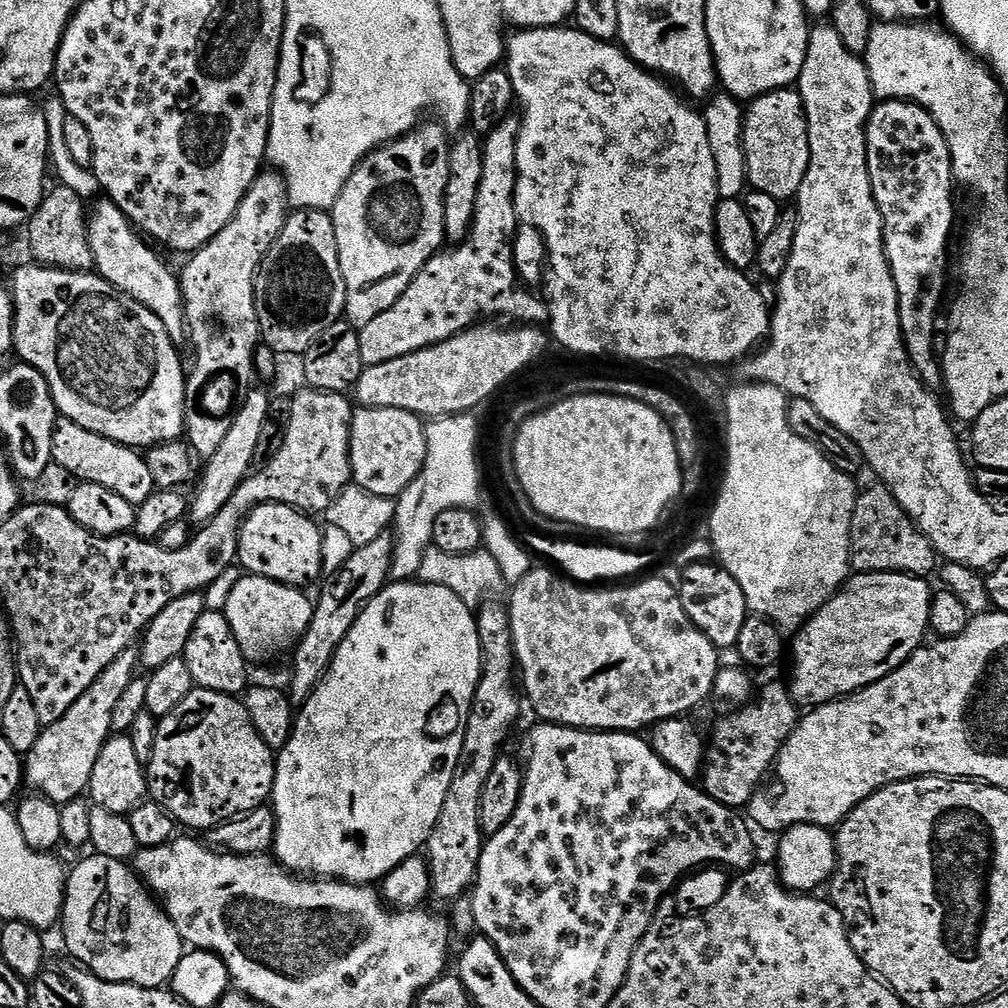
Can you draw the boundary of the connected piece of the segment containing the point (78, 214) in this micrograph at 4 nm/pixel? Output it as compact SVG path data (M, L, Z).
M57 185L45 195L43 202L26 225L32 258L43 267L64 271L91 271L93 251L90 250L86 206L80 196L66 187Z

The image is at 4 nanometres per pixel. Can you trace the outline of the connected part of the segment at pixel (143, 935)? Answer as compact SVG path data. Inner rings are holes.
M88 854L73 872L71 869L67 873L62 928L63 924L64 944L69 954L76 959L73 961L110 982L137 984L143 988L164 988L171 981L186 951L184 940L178 934L174 922L154 899L144 881L125 861L105 856Z

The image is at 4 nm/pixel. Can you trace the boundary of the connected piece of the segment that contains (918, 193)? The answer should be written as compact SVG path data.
M885 100L885 101L883 101L883 102L880 102L880 103L877 103L877 104L876 104L876 105L875 105L875 107L873 107L873 109L872 109L872 113L871 113L871 114L870 114L870 118L869 118L869 119L868 119L868 129L867 129L867 130L866 130L866 154L867 154L867 155L868 155L868 169L869 169L869 170L870 170L870 182L871 182L871 183L872 183L872 193L873 193L873 194L874 194L874 202L878 202L878 210L879 210L879 211L880 211L880 213L881 213L881 214L882 214L882 222L883 222L883 223L884 223L884 249L885 249L885 250L886 250L886 258L887 258L887 259L888 259L888 265L889 265L889 266L890 266L890 270L891 270L891 271L892 271L892 277L893 277L893 278L894 278L894 286L895 286L895 287L896 287L896 289L897 289L897 290L898 290L898 318L899 318L899 319L900 319L900 336L901 336L901 338L902 338L902 339L903 339L903 340L904 340L904 345L905 345L905 346L906 346L906 350L907 350L907 351L908 351L908 357L909 357L909 358L910 358L910 362L911 362L911 363L912 363L912 365L913 365L913 366L914 366L914 370L915 370L915 371L916 371L916 372L917 372L917 374L918 374L918 375L919 375L919 376L920 376L920 381L921 381L921 382L923 382L923 383L924 383L924 387L925 387L925 388L927 388L927 389L929 389L929 390L940 390L940 389L943 389L943 388L944 388L944 369L943 369L943 367L942 367L942 360L941 360L941 357L940 357L940 356L939 356L939 355L938 355L938 348L937 348L937 352L936 352L936 315L938 315L938 314L939 314L939 312L940 312L940 303L942 303L942 302L943 302L943 300L944 300L944 287L946 287L946 286L947 286L947 284L948 284L948 239L950 239L950 238L951 238L951 236L952 236L952 223L954 223L954 222L955 222L955 220L956 220L956 204L955 204L955 202L954 202L954 201L952 201L952 188L953 188L953 189L954 189L954 177L953 177L953 174L952 174L952 159L951 159L951 158L950 158L950 150L949 150L949 149L948 149L948 147L947 147L947 146L946 146L946 138L945 138L945 137L944 137L944 135L943 135L943 134L942 134L942 130L938 130L938 122L934 122L934 118L933 118L933 117L932 117L932 116L931 116L931 115L930 115L930 113L929 113L929 112L928 112L928 111L926 111L926 109L924 109L924 107L922 107L922 106L921 106L921 105L920 105L920 104L914 104L914 103L912 103L912 101L911 101L911 100Z

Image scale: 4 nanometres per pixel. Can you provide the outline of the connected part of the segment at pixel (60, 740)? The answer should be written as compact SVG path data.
M135 647L122 650L122 654L102 670L94 686L90 686L90 690L86 690L86 694L82 694L82 698L78 698L58 722L41 731L38 742L34 742L34 750L26 753L24 761L24 779L27 787L32 787L29 789L59 805L79 800L87 793L90 774L94 774L94 762L98 762L102 746L113 735L114 706L118 706L118 698L126 694L126 686L130 686L137 675L139 664L140 652Z

